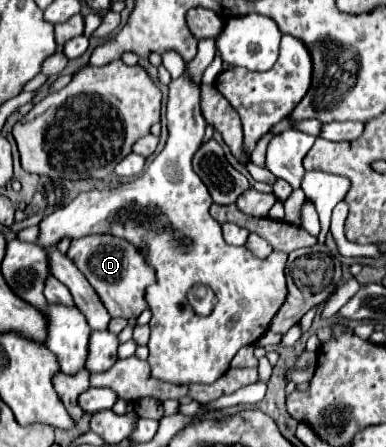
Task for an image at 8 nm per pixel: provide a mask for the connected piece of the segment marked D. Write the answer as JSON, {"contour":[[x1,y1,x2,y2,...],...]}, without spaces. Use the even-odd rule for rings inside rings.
{"contour":[[91,234,71,240,67,256,83,272,89,284,97,290,111,318,129,320,129,318,137,318,143,310,147,310,145,290,149,284,157,280,155,280,155,270,149,266,145,254,137,246,113,234]]}

